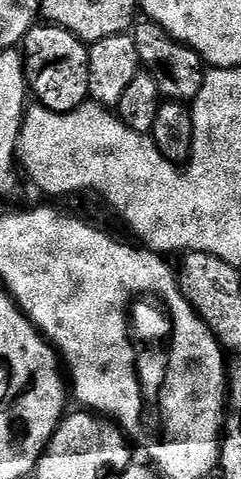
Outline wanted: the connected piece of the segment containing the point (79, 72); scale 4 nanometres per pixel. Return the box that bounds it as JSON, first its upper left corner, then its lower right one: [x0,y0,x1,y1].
[24,25,90,115]

